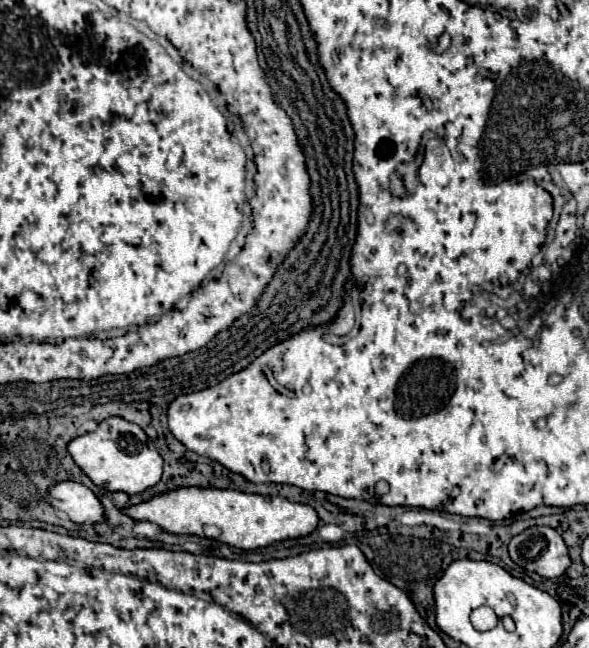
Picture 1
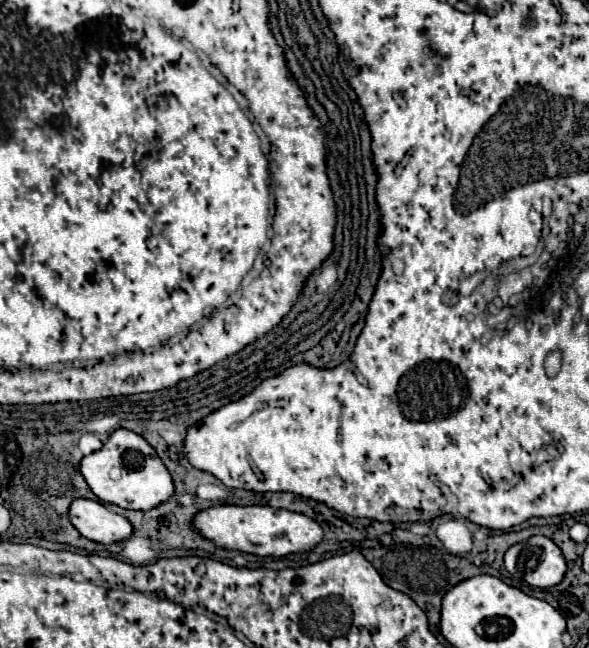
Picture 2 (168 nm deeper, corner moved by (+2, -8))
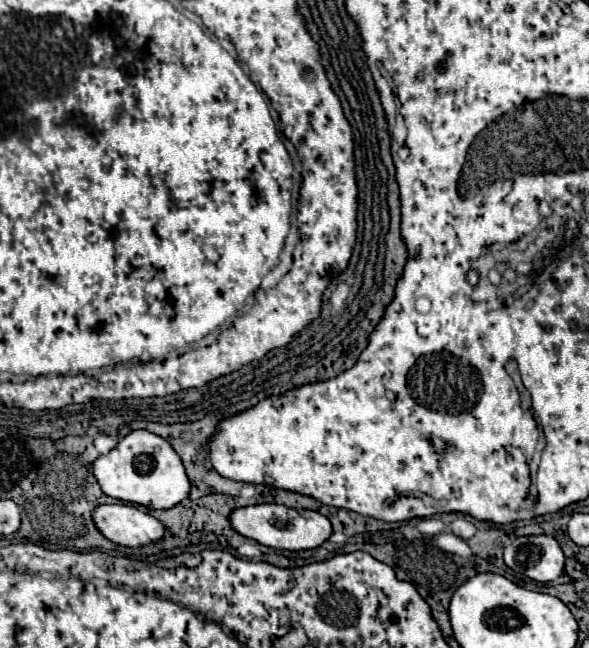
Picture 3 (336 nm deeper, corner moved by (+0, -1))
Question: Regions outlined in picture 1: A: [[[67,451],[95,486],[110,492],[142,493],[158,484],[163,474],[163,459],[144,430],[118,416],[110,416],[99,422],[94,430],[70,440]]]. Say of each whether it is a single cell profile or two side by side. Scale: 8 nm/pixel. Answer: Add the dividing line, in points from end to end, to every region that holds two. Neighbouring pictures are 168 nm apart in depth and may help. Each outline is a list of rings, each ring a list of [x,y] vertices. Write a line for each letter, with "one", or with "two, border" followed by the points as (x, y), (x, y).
A: one

